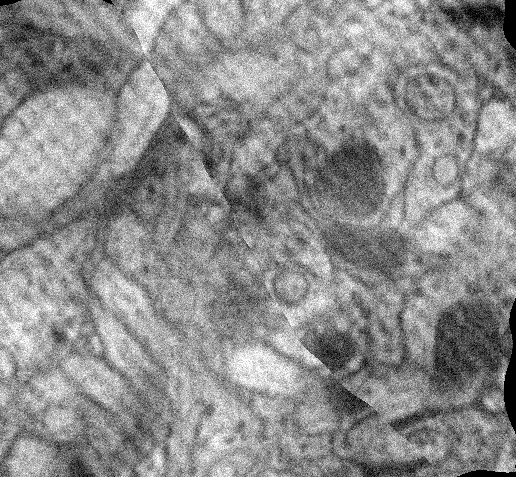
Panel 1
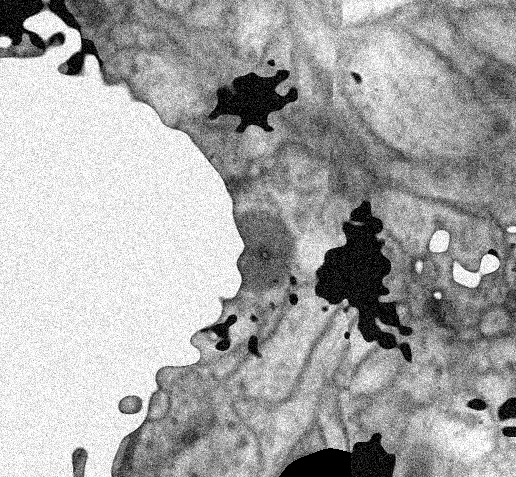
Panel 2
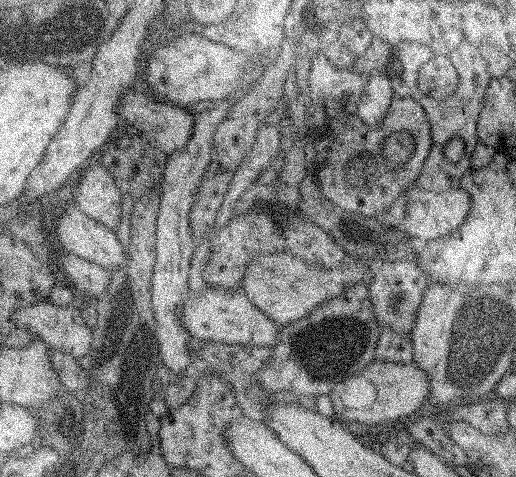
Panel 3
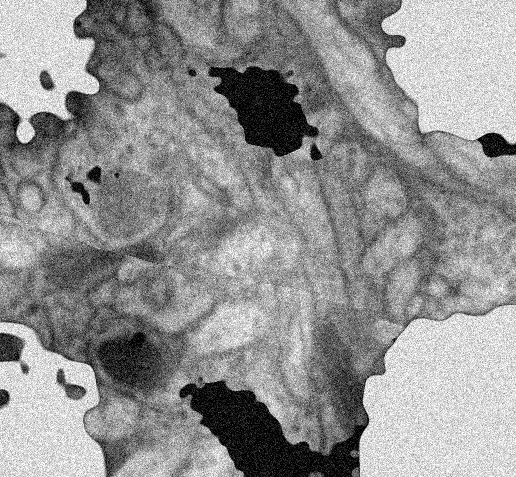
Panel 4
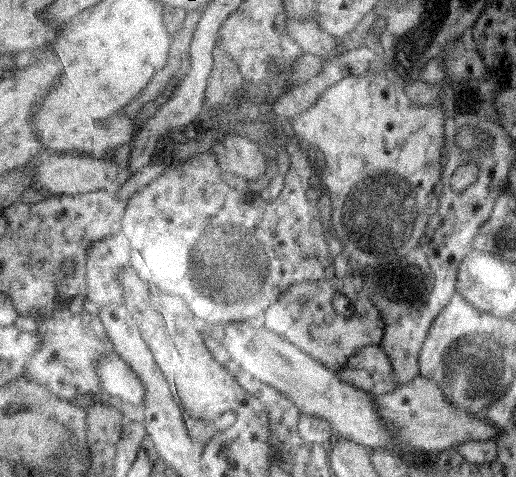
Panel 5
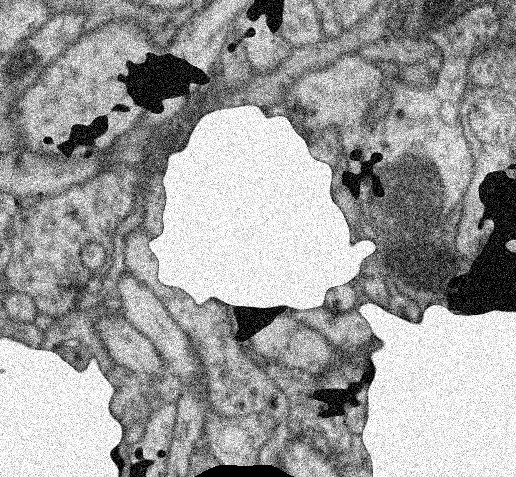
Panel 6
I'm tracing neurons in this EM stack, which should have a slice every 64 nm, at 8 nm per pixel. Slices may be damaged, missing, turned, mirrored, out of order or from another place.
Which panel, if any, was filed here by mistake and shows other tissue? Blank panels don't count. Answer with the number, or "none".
none

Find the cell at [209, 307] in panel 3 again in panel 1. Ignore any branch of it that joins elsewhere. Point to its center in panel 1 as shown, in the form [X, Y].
[258, 366]

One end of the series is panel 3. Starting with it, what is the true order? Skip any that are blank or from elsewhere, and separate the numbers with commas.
3, 4, 1, 6, 2, 5

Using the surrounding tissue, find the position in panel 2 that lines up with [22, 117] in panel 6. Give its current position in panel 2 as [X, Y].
[494, 133]

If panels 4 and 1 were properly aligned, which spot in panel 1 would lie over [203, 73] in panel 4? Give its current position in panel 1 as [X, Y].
[262, 59]

